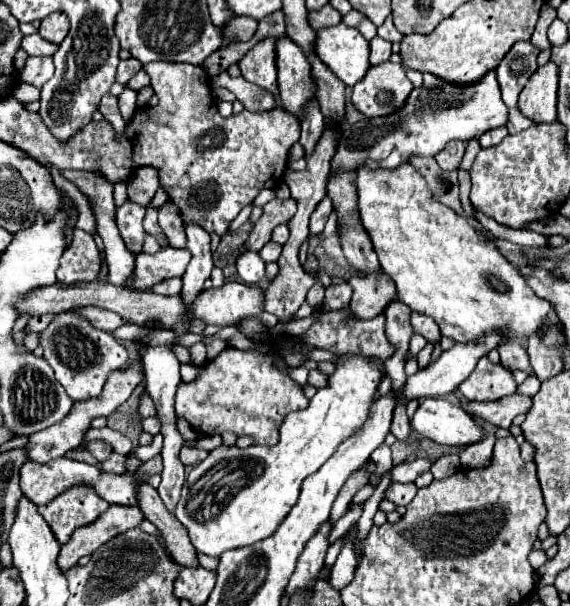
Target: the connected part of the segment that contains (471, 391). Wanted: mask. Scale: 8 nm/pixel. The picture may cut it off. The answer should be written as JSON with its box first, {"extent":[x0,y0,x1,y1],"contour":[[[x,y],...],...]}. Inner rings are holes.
{"extent":[458,358,518,402],"contour":[[[482,358],[474,372],[458,386],[464,398],[470,402],[490,402],[500,400],[508,394],[514,394],[518,384],[510,370],[502,368],[500,364],[492,364],[488,358]]]}

